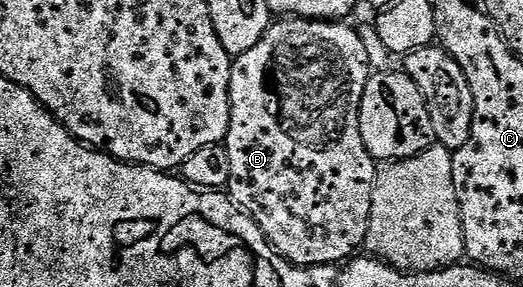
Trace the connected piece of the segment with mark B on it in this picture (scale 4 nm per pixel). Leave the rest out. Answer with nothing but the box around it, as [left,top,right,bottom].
[223,18,379,270]

